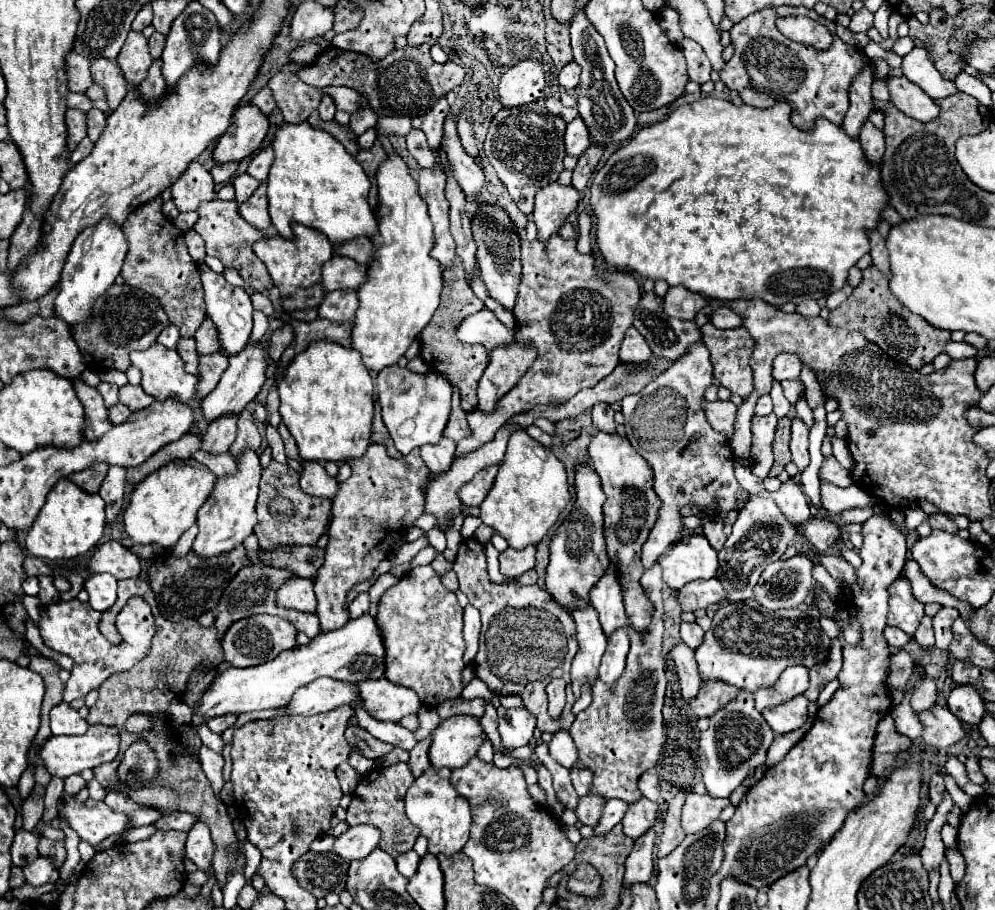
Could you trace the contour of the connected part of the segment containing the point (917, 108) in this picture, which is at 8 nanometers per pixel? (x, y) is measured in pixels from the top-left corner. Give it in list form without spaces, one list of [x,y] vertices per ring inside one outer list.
[[[904,76],[890,78],[888,90],[894,106],[918,122],[930,122],[940,114],[940,106],[932,98],[928,98],[928,94],[920,86],[912,84]]]

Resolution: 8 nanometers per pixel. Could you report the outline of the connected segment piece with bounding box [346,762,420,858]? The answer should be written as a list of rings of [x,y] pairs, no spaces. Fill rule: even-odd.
[[[398,762],[388,768],[374,768],[372,772],[368,772],[366,776],[360,778],[360,782],[354,790],[352,802],[346,810],[346,822],[350,826],[358,826],[358,824],[376,826],[382,832],[380,848],[386,850],[394,858],[412,850],[412,846],[420,834],[416,830],[416,826],[410,824],[410,820],[406,818],[406,812],[404,812],[404,794],[412,782],[414,782],[414,776],[412,776],[412,770],[408,770],[408,762]]]

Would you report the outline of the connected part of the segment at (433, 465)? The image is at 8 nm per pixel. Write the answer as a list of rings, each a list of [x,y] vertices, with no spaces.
[[[442,438],[438,444],[422,446],[420,450],[422,450],[422,460],[428,466],[428,470],[432,474],[442,474],[442,472],[448,472],[454,462],[456,444],[450,438]]]

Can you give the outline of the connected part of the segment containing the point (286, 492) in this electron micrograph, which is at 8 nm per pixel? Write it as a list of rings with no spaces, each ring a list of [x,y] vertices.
[[[272,462],[260,478],[260,496],[256,504],[258,524],[254,534],[258,536],[260,548],[278,548],[280,544],[316,544],[318,538],[324,534],[330,518],[332,502],[324,498],[306,496],[300,488],[300,476],[286,464]]]

